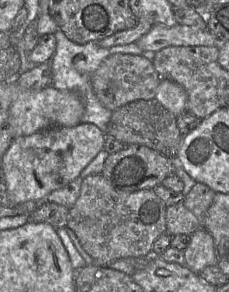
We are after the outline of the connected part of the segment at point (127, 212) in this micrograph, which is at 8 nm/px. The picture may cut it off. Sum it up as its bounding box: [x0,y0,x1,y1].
[66,174,167,266]

